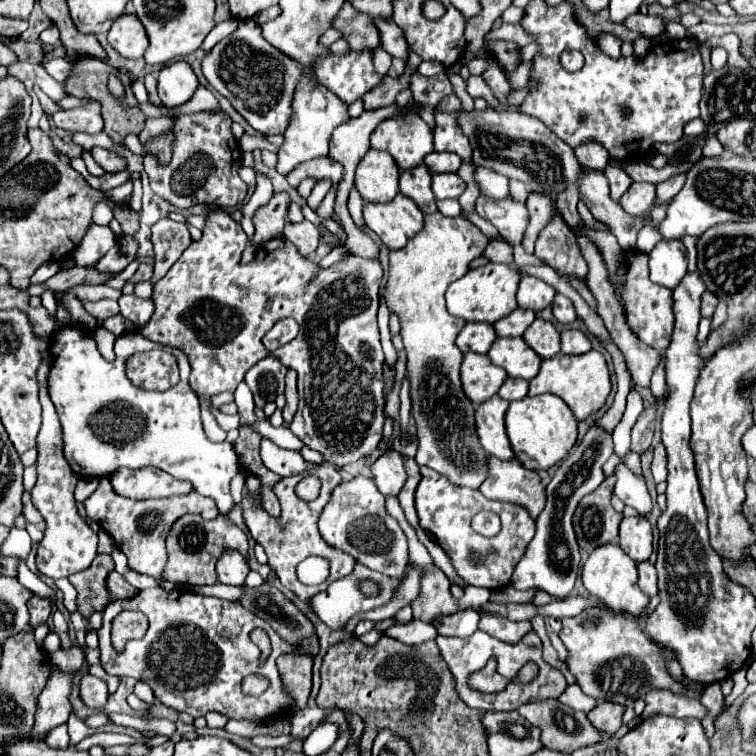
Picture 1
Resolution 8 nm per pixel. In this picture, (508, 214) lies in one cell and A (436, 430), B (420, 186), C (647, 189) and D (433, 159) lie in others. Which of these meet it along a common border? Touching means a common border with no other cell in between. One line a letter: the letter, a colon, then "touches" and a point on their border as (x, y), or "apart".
A: touches (475, 201)
B: apart
C: apart
D: apart

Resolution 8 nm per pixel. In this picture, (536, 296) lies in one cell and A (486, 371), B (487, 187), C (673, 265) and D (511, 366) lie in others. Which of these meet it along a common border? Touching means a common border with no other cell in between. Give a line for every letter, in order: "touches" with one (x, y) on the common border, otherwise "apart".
A: apart
B: apart
C: apart
D: apart

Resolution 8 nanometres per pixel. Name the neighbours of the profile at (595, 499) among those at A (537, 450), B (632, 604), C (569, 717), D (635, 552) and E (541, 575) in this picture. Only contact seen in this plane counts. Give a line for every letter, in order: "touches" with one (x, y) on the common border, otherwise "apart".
A: apart
B: touches (603, 544)
C: apart
D: touches (618, 529)
E: touches (574, 513)

